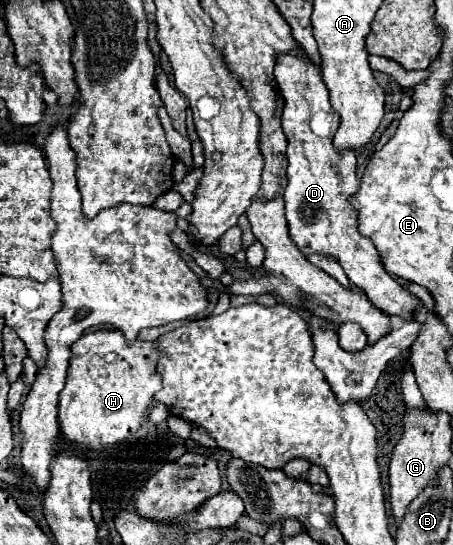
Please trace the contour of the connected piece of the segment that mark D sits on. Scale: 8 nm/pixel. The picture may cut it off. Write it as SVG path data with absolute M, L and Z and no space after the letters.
M286 53L280 55L278 63L276 63L276 81L280 87L280 93L284 97L284 115L282 115L282 127L284 133L288 137L288 149L286 149L286 157L288 157L288 185L286 185L286 193L284 193L284 201L286 201L286 219L288 219L288 227L292 233L292 241L300 247L300 251L304 251L304 255L310 253L328 253L334 255L340 265L344 267L348 279L360 287L362 291L366 291L368 299L380 307L382 311L390 313L390 315L398 315L402 319L412 321L412 317L416 317L416 307L422 305L422 301L408 293L382 265L380 253L376 251L376 247L372 245L370 239L362 237L358 231L358 211L352 207L352 203L348 201L350 195L354 195L358 191L358 181L356 181L356 155L352 149L344 149L338 151L332 143L334 133L340 125L340 115L334 113L334 109L330 107L330 99L328 99L328 89L320 77L320 71L314 67L314 63L308 57L302 57L300 53Z

